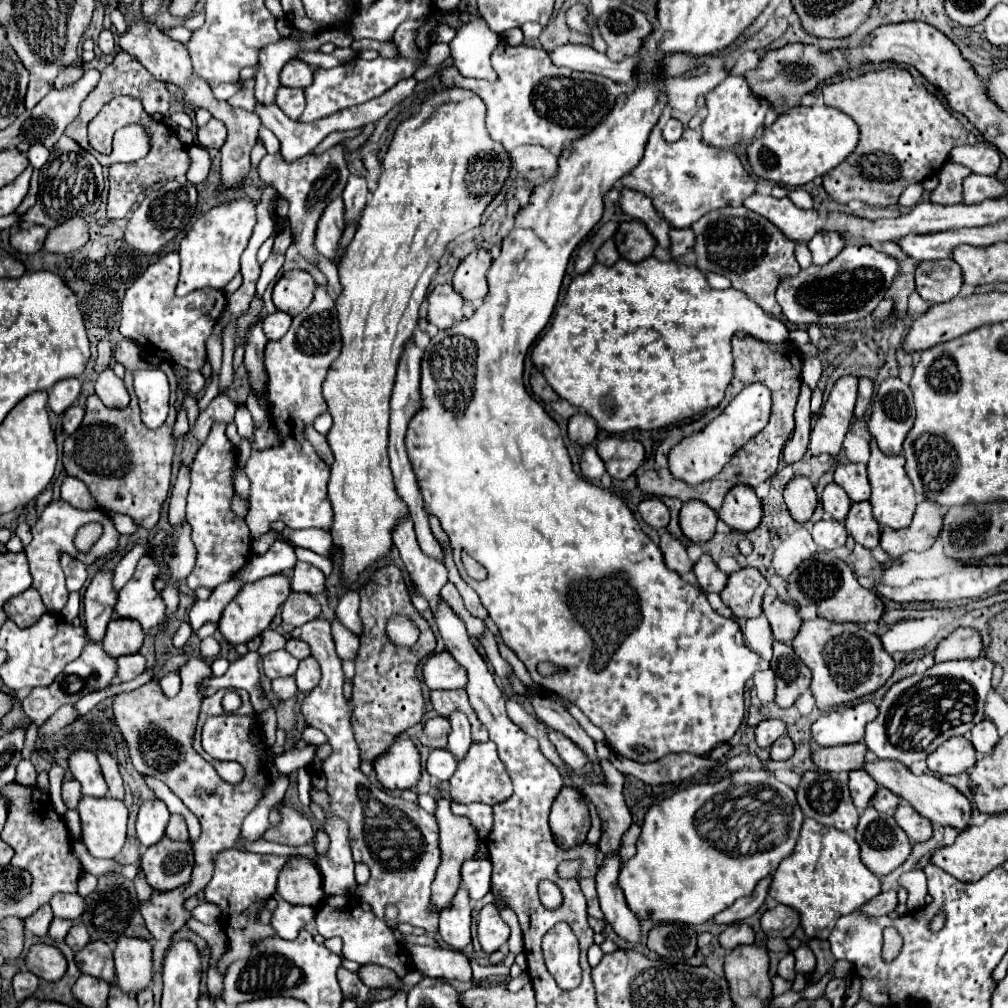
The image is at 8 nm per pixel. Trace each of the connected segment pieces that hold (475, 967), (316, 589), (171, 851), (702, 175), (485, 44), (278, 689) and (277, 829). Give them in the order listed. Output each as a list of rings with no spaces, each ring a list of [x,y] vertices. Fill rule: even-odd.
[[[471,961],[471,966],[474,978],[477,980],[485,980],[492,975],[502,975],[506,977],[507,983],[511,981],[510,969],[503,964],[480,966],[476,962]]]
[[[298,562],[296,568],[292,570],[292,576],[290,576],[290,586],[296,592],[320,594],[324,590],[324,582],[326,582],[324,572],[308,562]]]
[[[162,836],[142,854],[140,866],[146,872],[146,880],[154,890],[174,890],[182,884],[188,884],[190,880],[194,868],[192,844],[168,840],[168,836]]]
[[[658,126],[650,134],[646,152],[640,164],[630,174],[626,174],[620,182],[624,184],[624,188],[632,188],[634,192],[644,192],[644,196],[652,200],[656,212],[664,216],[674,228],[690,228],[692,222],[696,222],[700,216],[704,216],[710,210],[724,208],[724,206],[740,206],[742,200],[754,194],[756,190],[756,182],[750,178],[750,174],[744,170],[744,166],[740,164],[738,156],[732,150],[718,150],[718,148],[706,146],[702,140],[702,134],[690,128],[684,130],[684,136],[678,142],[668,144],[664,142],[662,129]]]
[[[472,16],[468,24],[458,28],[456,38],[450,42],[454,66],[466,78],[496,80],[496,72],[490,66],[490,54],[498,42],[500,36],[494,34],[480,16]]]
[[[278,678],[278,680],[272,680],[272,690],[276,698],[284,702],[296,694],[296,682],[294,678]]]
[[[280,806],[278,812],[280,812],[280,824],[270,826],[268,832],[264,832],[266,840],[286,844],[286,846],[312,844],[318,854],[326,854],[330,838],[323,830],[317,832],[312,830],[310,820],[298,814],[296,810],[286,810],[284,806]]]

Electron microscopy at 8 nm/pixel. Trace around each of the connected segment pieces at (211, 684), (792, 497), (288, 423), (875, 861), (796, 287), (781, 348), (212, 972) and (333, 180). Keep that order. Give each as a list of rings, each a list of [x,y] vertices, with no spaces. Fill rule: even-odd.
[[[248,652],[244,658],[232,662],[224,676],[206,680],[204,682],[204,686],[206,686],[204,696],[214,694],[220,688],[244,688],[246,692],[250,692],[250,702],[258,714],[268,710],[272,705],[268,702],[264,690],[260,686],[260,672],[256,668],[258,658],[260,658],[258,652]]]
[[[796,476],[786,484],[784,500],[796,522],[808,522],[818,504],[814,484],[804,476]]]
[[[318,288],[312,304],[292,318],[284,338],[266,344],[264,366],[268,372],[268,402],[272,408],[272,424],[282,436],[282,442],[262,452],[252,450],[244,468],[250,480],[250,512],[246,524],[252,540],[260,540],[274,520],[282,520],[290,528],[330,528],[332,524],[332,506],[326,496],[330,466],[304,438],[304,428],[312,424],[318,414],[326,412],[320,386],[332,360],[338,358],[340,348],[338,316],[326,288]]]
[[[872,806],[860,816],[856,842],[860,846],[862,862],[878,876],[898,868],[912,852],[910,840],[904,836],[904,830],[896,824],[894,816],[880,814]]]
[[[848,244],[830,264],[812,264],[796,276],[784,276],[778,284],[776,300],[782,306],[782,314],[798,326],[844,326],[868,316],[886,298],[898,268],[900,262],[894,256],[878,252],[872,246]]]
[[[734,336],[732,338],[732,354],[734,354],[734,380],[728,386],[724,400],[710,414],[706,414],[706,416],[702,416],[702,418],[686,424],[686,426],[676,426],[676,428],[672,428],[668,432],[668,436],[656,448],[652,470],[648,474],[642,474],[638,478],[638,486],[640,486],[642,492],[656,494],[656,496],[676,496],[682,502],[702,500],[710,508],[720,510],[722,500],[724,500],[726,492],[732,486],[736,486],[736,484],[748,484],[748,486],[756,488],[760,482],[768,480],[776,472],[780,454],[782,454],[782,450],[786,446],[786,440],[790,438],[790,434],[794,430],[794,416],[792,414],[794,414],[796,398],[798,398],[798,392],[800,392],[800,384],[802,384],[802,378],[800,378],[800,374],[802,374],[802,354],[790,342],[786,342],[786,344],[772,344],[772,342],[756,340],[754,336],[742,336],[742,338]],[[752,382],[760,382],[760,384],[764,384],[772,392],[772,414],[770,414],[768,426],[760,434],[756,434],[748,444],[744,444],[744,448],[738,448],[736,456],[732,456],[732,460],[712,480],[704,480],[704,484],[696,484],[696,486],[690,486],[690,484],[684,484],[682,480],[676,480],[672,476],[670,468],[668,468],[668,452],[670,452],[670,448],[676,446],[676,444],[680,444],[686,436],[692,436],[694,432],[700,432],[716,414],[720,414],[728,406],[728,402],[744,386],[748,386]]]
[[[210,960],[210,966],[208,966],[208,976],[206,976],[206,984],[208,984],[208,994],[222,1000],[222,976],[220,972],[212,966],[212,960]]]
[[[332,146],[330,150],[326,150],[320,156],[314,154],[306,154],[300,160],[294,162],[284,162],[280,154],[266,154],[258,166],[260,170],[260,178],[264,182],[274,184],[274,188],[278,190],[280,196],[284,196],[284,200],[288,200],[290,212],[290,226],[292,226],[292,236],[294,236],[294,244],[298,248],[298,252],[308,260],[314,262],[316,256],[316,248],[312,246],[314,240],[314,230],[318,224],[318,218],[322,214],[322,210],[342,194],[346,180],[350,176],[346,160],[344,160],[344,150],[338,146]]]

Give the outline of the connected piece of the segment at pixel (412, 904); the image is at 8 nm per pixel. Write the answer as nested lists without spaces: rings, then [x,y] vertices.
[[[324,618],[312,620],[300,628],[294,628],[290,632],[290,638],[298,638],[304,640],[310,646],[312,656],[320,662],[322,666],[322,680],[314,690],[306,696],[306,700],[302,702],[302,714],[306,718],[306,722],[318,730],[322,730],[328,736],[328,742],[332,746],[332,754],[322,762],[322,772],[328,778],[328,794],[332,796],[332,810],[344,818],[348,822],[350,828],[350,846],[352,846],[352,856],[354,862],[364,862],[370,868],[370,880],[364,886],[356,888],[356,896],[362,902],[368,902],[372,906],[372,912],[378,918],[384,918],[384,908],[386,904],[394,904],[398,906],[400,912],[400,922],[410,922],[414,926],[424,928],[426,932],[438,932],[438,914],[430,914],[432,910],[432,880],[436,876],[438,864],[440,864],[440,850],[438,850],[438,822],[432,814],[424,812],[418,804],[406,802],[402,798],[392,798],[388,796],[382,788],[372,786],[372,782],[368,780],[368,776],[362,774],[360,770],[360,750],[358,744],[354,740],[352,734],[352,726],[350,726],[350,716],[348,716],[348,706],[346,706],[346,698],[342,694],[342,686],[344,686],[344,672],[342,672],[342,660],[336,656],[334,652],[334,642],[332,642],[332,634],[330,634],[330,624]]]

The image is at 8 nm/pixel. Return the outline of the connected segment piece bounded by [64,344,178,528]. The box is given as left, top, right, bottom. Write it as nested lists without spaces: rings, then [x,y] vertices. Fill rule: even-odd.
[[[134,344],[130,348],[122,348],[120,356],[116,352],[114,358],[120,360],[120,364],[124,364],[126,368],[124,384],[132,400],[126,408],[114,410],[114,408],[104,406],[96,394],[88,396],[86,416],[80,428],[72,436],[68,436],[64,442],[64,468],[70,476],[80,478],[90,488],[100,508],[128,514],[136,522],[136,526],[154,528],[160,518],[162,502],[166,500],[166,494],[170,488],[175,448],[172,428],[174,428],[178,414],[175,407],[178,398],[177,377],[174,376],[172,366],[168,362],[162,362],[158,366],[160,370],[166,372],[170,380],[170,390],[172,390],[170,414],[168,414],[168,420],[158,430],[150,430],[140,422],[138,400],[132,390],[132,376],[130,376],[134,368],[150,368],[150,364],[140,358],[138,348]]]

